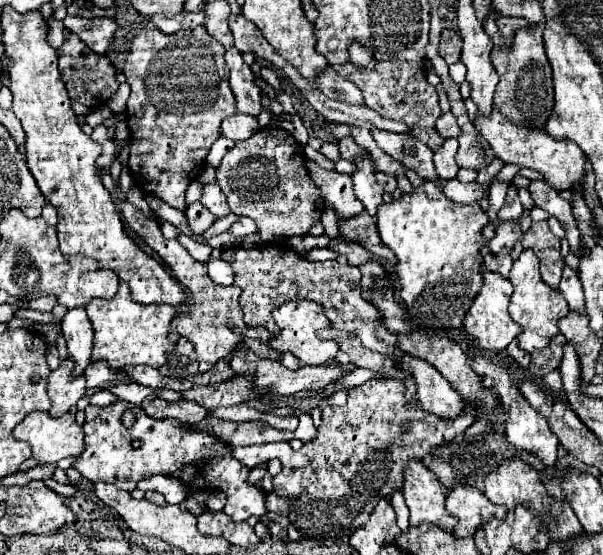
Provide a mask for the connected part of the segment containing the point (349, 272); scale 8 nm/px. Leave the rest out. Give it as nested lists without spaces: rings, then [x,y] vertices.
[[[266,242],[252,250],[244,250],[244,248],[222,250],[220,258],[234,268],[236,274],[234,284],[242,288],[240,308],[244,312],[244,322],[248,326],[264,326],[272,334],[276,334],[278,326],[272,318],[272,310],[282,306],[284,302],[306,298],[324,306],[330,324],[338,330],[356,334],[366,348],[376,350],[390,358],[402,356],[396,344],[396,336],[390,330],[386,330],[386,326],[380,328],[376,326],[380,312],[360,296],[360,270],[356,266],[340,264],[336,260],[312,262],[300,256],[298,252],[274,242]]]

